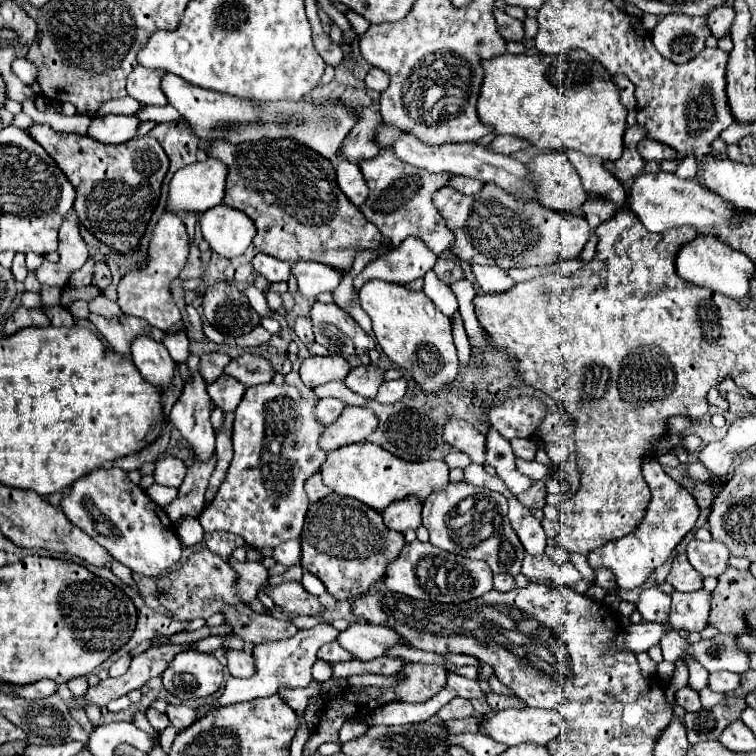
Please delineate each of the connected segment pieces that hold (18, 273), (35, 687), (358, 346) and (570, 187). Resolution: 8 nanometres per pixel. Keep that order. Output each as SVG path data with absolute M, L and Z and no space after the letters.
M18 253L18 255L14 257L12 273L14 273L14 279L16 279L16 281L24 281L24 279L26 279L28 269L26 269L26 261L24 261L24 255L22 255L22 253Z
M44 679L40 683L32 683L28 687L12 687L12 689L14 689L16 695L20 695L24 699L44 699L44 697L56 695L58 685L52 683L52 681L48 681L48 679Z
M314 303L312 311L314 339L330 351L330 355L362 355L374 349L374 339L362 331L362 327L334 303Z
M564 151L536 155L528 169L536 175L540 187L540 203L556 211L580 211L586 201L582 179Z

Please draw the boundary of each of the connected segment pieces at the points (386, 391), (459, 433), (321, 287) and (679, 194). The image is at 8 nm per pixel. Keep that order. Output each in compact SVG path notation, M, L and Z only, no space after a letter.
M394 379L394 381L384 381L378 389L376 401L378 403L396 403L404 397L406 393L406 379Z
M450 419L444 423L444 435L442 439L456 447L458 451L464 451L470 455L470 459L474 463L484 463L484 449L486 449L486 437L474 429L470 423L464 423L464 419Z
M296 261L292 263L292 275L298 281L298 293L304 299L314 299L318 293L334 291L340 283L340 275L332 271L332 267L324 267L322 263Z
M662 171L638 175L630 187L626 207L652 233L660 233L660 231L682 227L682 225L690 225L698 233L712 233L716 223L726 223L726 221L738 223L740 221L740 217L734 213L736 209L730 203L724 203L720 195L712 195L712 191L702 187L698 181L678 179L676 175L662 173Z

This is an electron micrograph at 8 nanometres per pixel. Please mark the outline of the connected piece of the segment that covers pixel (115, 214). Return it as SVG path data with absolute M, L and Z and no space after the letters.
M34 125L28 129L28 133L48 151L48 155L52 155L52 159L56 159L58 167L68 175L70 183L74 185L74 189L76 189L74 209L78 213L80 223L88 231L92 231L100 243L104 243L112 249L128 251L128 249L136 247L146 231L150 215L160 197L162 179L168 171L168 157L164 155L164 149L160 147L160 143L150 135L144 135L144 137L134 137L120 145L102 145L86 135L56 133L50 125Z

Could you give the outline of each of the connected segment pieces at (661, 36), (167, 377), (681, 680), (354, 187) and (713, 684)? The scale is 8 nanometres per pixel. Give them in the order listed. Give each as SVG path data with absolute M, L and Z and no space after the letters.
M684 13L664 15L652 31L654 47L660 51L660 55L664 55L666 59L670 59L674 63L686 63L688 59L696 57L704 49L704 41L708 37L710 37L710 31L708 31L706 17L692 17L692 15L684 15Z
M136 339L132 345L132 361L142 377L156 385L160 391L166 391L172 385L176 363L162 343L152 339Z
M678 659L674 664L676 668L672 678L672 683L665 689L666 699L671 708L675 703L676 691L686 686L689 678L688 669L682 659Z
M338 161L336 163L336 177L338 177L338 185L340 189L348 195L348 199L360 207L366 199L368 199L368 185L366 179L360 171L360 167L356 163L348 163L348 161Z
M718 671L710 675L710 689L720 693L732 693L740 685L740 675L732 671Z

